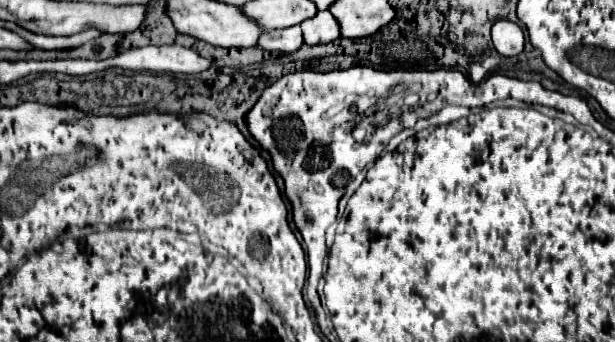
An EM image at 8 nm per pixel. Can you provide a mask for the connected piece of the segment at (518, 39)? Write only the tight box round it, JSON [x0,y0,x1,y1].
[492,20,524,56]

